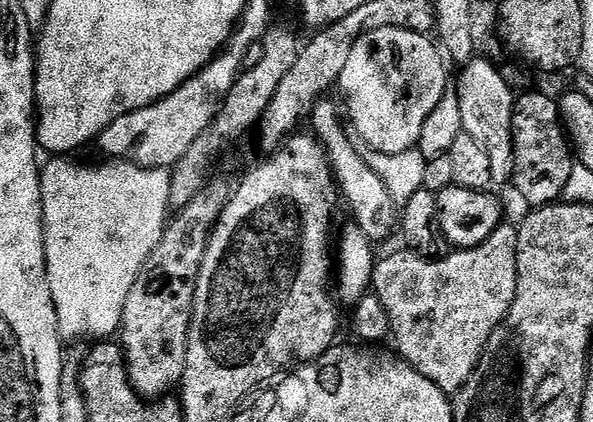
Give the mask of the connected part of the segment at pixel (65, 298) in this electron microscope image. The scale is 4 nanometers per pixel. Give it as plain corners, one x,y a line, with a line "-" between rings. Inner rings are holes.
52,159
48,166
45,167
44,170
39,170
38,173
38,209
42,214
42,265
44,261
44,273
48,276
48,289
46,285
46,293
52,296
52,305
56,308
56,321
55,324
58,326
58,333
61,338
67,339
67,337
100,337
96,339
108,339
108,336
115,334
120,327
120,316
122,315
122,307
124,306
124,296
130,291
130,287
132,284
136,282
136,276
140,274
141,269
144,267
145,261
148,260
148,256
152,254
154,251
154,247
157,243
162,239
162,235
164,234
166,228
166,222
169,220
168,217
168,205
170,206
170,189
167,184
164,185
152,185
152,177
153,174
149,172
147,169
142,169
139,167
124,167
128,169
120,169
115,173
112,169
103,169
102,166
98,165
94,169
82,169
78,165
71,165
71,160
68,159

